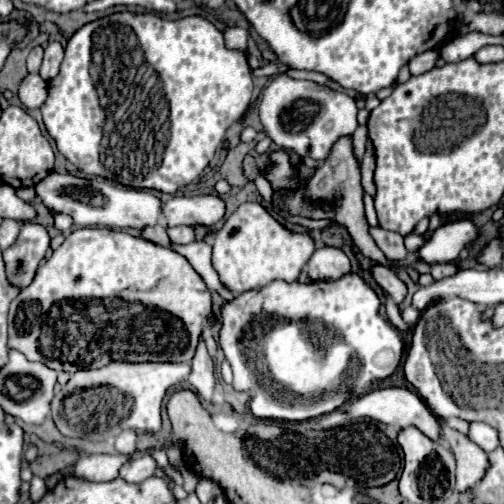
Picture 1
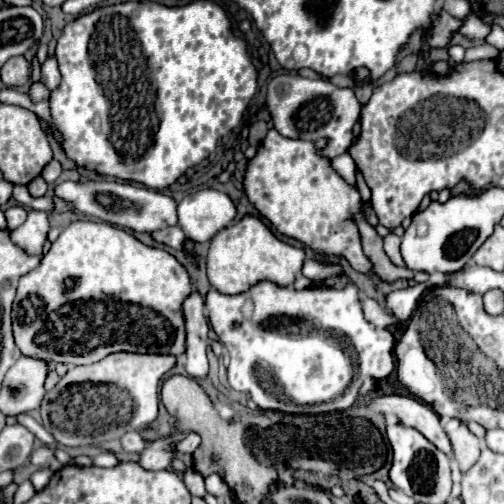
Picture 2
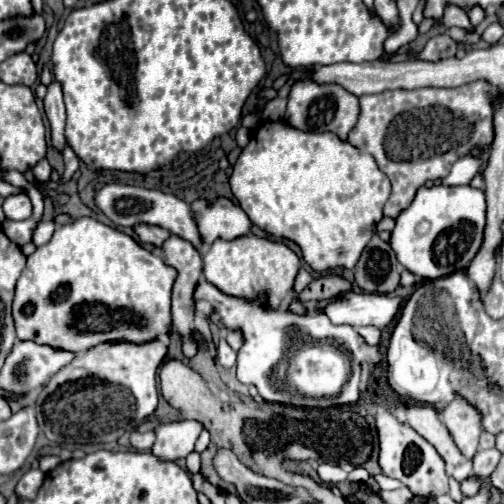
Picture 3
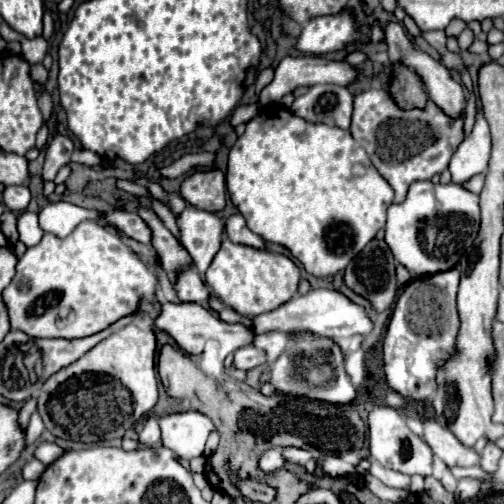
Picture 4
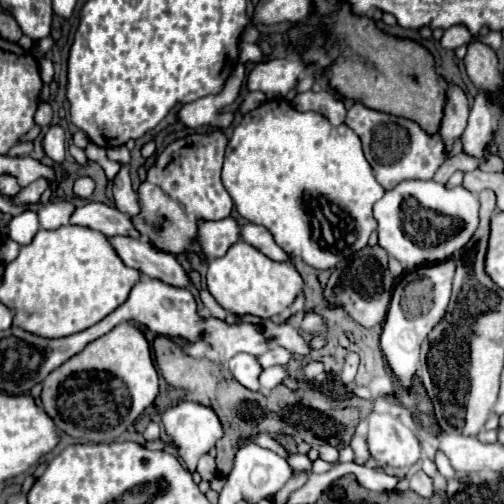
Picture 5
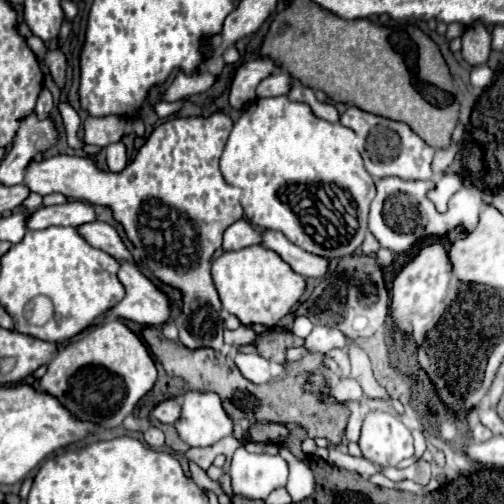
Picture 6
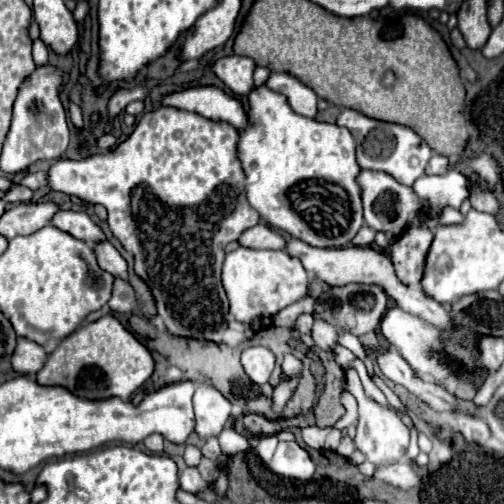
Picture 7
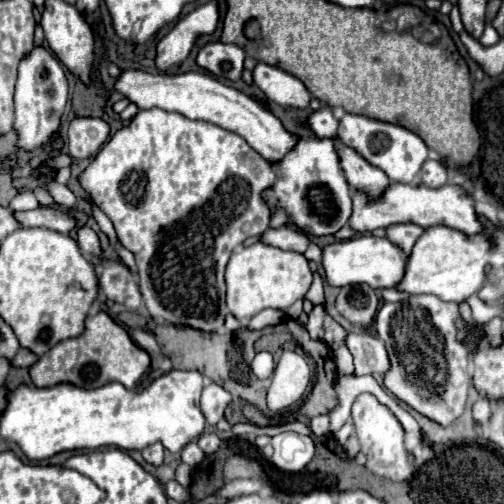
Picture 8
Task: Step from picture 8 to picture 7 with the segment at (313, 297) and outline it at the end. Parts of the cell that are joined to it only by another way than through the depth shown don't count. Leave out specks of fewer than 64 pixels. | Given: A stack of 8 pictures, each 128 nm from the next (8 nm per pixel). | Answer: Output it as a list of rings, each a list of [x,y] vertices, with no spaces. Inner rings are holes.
[[[340,332],[340,336],[338,336],[338,344],[342,344],[342,346],[346,346],[346,348],[350,348],[368,368],[372,366],[372,362],[370,362],[370,358],[368,358],[368,354],[366,354],[366,348],[360,344],[360,340],[356,338],[356,336],[352,336],[352,334],[348,334],[348,332]]]

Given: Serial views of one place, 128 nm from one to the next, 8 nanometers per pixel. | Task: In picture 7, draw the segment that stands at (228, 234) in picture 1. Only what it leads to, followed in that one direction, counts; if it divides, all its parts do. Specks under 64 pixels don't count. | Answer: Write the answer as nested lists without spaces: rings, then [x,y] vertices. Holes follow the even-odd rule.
[[[236,248],[224,258],[222,286],[230,300],[230,314],[242,322],[252,324],[260,320],[262,328],[272,324],[272,318],[286,306],[294,304],[308,292],[308,272],[300,260],[288,256],[284,250],[252,250]]]

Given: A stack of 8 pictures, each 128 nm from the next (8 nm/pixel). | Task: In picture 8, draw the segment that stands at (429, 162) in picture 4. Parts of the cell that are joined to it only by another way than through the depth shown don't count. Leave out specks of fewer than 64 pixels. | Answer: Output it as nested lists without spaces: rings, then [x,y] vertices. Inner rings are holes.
[[[346,112],[338,122],[338,136],[344,142],[344,146],[356,150],[366,162],[370,162],[372,166],[386,172],[392,182],[410,184],[412,178],[420,172],[422,164],[428,160],[428,146],[424,144],[424,140],[418,134],[414,134],[398,124],[380,122],[380,120],[374,120],[368,116],[356,116],[356,114]]]

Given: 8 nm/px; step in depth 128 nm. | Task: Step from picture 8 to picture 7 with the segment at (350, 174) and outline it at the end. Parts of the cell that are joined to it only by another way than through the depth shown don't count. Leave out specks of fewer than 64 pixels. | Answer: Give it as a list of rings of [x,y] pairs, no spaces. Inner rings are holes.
[[[362,170],[358,176],[358,182],[362,186],[362,202],[364,202],[364,220],[366,226],[374,228],[376,232],[388,232],[392,238],[398,238],[410,222],[410,216],[422,214],[424,212],[424,202],[414,194],[410,186],[400,184],[396,178],[388,176],[386,172],[372,172],[372,170]]]

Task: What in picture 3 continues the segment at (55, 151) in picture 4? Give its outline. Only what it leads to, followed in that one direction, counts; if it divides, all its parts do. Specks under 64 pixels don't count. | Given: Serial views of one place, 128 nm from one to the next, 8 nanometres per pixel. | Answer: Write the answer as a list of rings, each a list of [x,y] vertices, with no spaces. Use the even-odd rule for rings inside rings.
[[[52,80],[48,84],[48,92],[44,98],[44,108],[46,108],[46,116],[50,120],[52,126],[52,144],[58,152],[62,152],[66,138],[64,138],[64,120],[66,120],[66,112],[64,112],[64,100],[62,100],[62,88],[56,80]]]

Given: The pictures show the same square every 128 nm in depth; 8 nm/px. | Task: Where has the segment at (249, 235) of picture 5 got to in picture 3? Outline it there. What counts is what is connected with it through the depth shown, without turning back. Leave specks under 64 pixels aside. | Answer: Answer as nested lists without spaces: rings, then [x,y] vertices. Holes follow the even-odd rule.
[[[198,198],[190,204],[190,210],[202,244],[212,244],[216,238],[234,240],[250,232],[250,220],[246,212],[228,198],[216,198],[214,202]]]

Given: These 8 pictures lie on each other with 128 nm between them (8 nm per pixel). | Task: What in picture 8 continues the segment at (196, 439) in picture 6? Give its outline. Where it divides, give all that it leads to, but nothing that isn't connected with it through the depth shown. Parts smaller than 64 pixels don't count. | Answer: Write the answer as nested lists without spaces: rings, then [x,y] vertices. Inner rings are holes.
[[[214,382],[206,384],[202,390],[202,398],[200,398],[200,410],[204,412],[206,424],[216,426],[218,420],[224,418],[224,410],[230,402],[232,402],[232,394],[228,390],[224,390],[222,386]]]

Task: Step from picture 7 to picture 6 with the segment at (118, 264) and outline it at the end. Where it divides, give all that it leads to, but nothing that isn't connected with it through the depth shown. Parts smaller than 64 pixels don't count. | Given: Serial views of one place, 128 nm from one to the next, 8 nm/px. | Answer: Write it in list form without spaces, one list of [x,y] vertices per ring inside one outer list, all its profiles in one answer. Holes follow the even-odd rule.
[[[120,262],[118,278],[126,288],[126,296],[120,304],[92,322],[92,326],[100,326],[108,318],[124,318],[140,326],[162,326],[172,320],[172,306],[168,296],[134,264]]]

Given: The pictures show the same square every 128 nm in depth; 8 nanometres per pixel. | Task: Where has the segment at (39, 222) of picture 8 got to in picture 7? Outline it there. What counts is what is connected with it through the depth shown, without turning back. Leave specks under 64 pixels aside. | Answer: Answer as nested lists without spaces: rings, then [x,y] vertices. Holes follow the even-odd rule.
[[[62,210],[58,212],[52,222],[52,226],[72,234],[78,240],[84,240],[88,244],[100,244],[106,240],[100,226],[86,214],[86,212],[74,212],[74,210]]]

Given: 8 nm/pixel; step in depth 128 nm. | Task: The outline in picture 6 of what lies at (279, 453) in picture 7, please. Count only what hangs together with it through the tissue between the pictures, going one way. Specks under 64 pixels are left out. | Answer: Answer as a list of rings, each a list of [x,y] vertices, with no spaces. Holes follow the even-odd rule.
[[[238,448],[232,456],[232,498],[244,496],[248,500],[266,500],[272,490],[286,486],[286,480],[288,464],[282,456],[250,453],[245,448]]]

